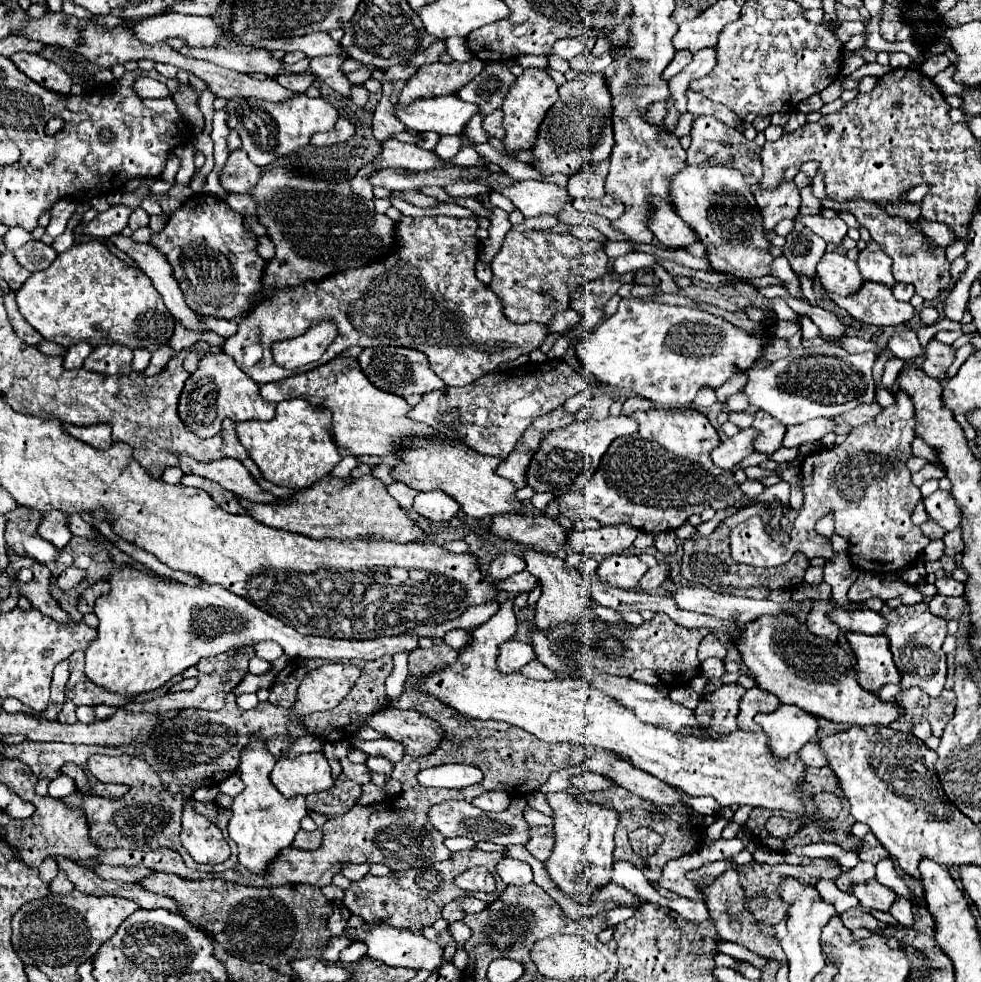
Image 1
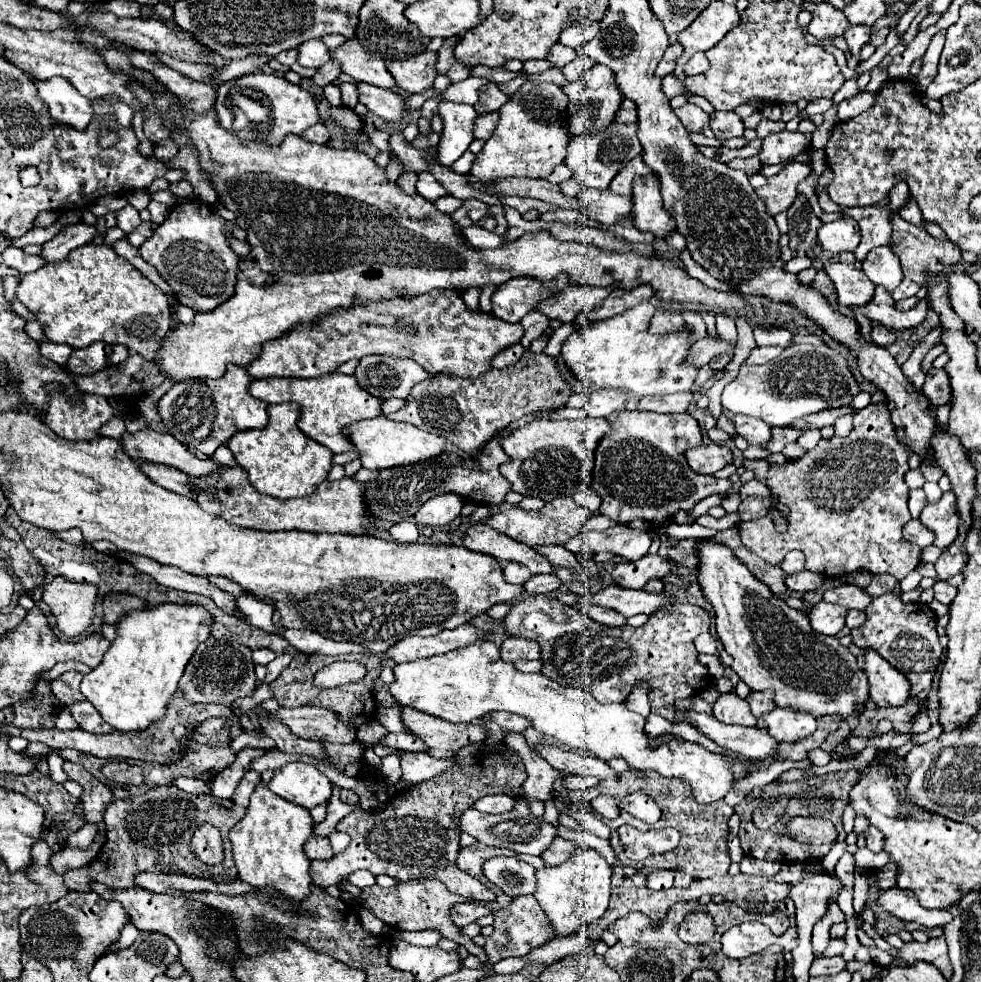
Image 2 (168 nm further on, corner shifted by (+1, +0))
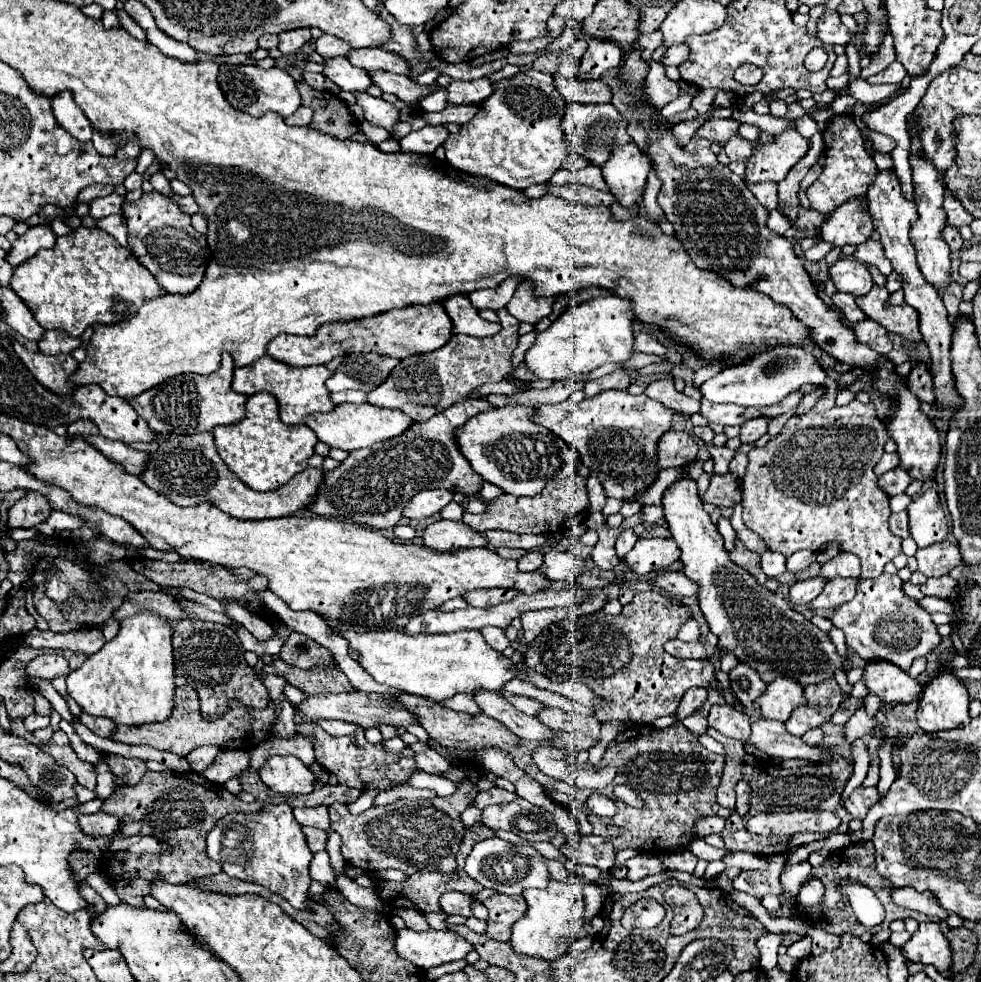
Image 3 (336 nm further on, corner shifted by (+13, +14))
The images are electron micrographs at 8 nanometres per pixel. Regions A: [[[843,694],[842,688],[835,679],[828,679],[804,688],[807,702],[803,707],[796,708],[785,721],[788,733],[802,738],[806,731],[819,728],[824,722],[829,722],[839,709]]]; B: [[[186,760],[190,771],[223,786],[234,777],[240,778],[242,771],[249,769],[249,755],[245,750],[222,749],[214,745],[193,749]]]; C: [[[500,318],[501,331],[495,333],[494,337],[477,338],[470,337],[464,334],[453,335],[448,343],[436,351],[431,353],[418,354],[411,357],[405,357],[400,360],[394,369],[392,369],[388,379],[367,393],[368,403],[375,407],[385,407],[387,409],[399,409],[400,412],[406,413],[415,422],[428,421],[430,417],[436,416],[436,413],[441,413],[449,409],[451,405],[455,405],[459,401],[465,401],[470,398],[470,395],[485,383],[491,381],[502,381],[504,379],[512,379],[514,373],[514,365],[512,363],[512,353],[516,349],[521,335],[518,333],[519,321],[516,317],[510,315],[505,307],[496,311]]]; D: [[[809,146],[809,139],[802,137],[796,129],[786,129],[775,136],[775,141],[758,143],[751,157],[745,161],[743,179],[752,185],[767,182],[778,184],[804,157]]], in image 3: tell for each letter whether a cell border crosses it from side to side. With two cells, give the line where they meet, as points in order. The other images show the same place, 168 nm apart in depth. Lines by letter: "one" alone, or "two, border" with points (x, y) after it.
A: one
B: two, border (220, 748), (207, 767), (199, 773)
C: one
D: one

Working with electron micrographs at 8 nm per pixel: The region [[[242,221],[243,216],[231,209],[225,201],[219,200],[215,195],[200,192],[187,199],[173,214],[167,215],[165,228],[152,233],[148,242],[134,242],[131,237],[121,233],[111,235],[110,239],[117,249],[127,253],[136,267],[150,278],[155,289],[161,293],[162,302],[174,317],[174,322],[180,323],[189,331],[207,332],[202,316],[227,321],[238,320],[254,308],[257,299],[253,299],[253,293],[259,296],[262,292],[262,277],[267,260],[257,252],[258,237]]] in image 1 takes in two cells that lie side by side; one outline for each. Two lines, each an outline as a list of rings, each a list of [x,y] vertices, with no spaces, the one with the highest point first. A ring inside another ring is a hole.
[[[200,192],[187,199],[173,214],[167,215],[167,223],[162,231],[151,234],[149,244],[165,254],[185,302],[198,315],[227,321],[238,320],[254,308],[257,299],[253,299],[253,293],[261,295],[267,260],[257,252],[258,237],[242,221],[243,216],[231,209],[225,201],[215,195]]]
[[[121,233],[111,235],[110,239],[117,249],[120,249],[123,253],[127,253],[137,265],[136,267],[139,267],[150,278],[150,282],[153,283],[155,289],[161,293],[162,302],[165,303],[166,310],[169,310],[169,314],[174,317],[174,322],[180,323],[180,325],[183,325],[189,331],[207,332],[208,328],[206,328],[206,323],[202,316],[194,313],[187,302],[185,302],[185,297],[181,292],[179,283],[173,275],[173,268],[171,268],[171,264],[169,264],[164,253],[158,251],[149,242],[134,242],[131,237],[126,237]]]

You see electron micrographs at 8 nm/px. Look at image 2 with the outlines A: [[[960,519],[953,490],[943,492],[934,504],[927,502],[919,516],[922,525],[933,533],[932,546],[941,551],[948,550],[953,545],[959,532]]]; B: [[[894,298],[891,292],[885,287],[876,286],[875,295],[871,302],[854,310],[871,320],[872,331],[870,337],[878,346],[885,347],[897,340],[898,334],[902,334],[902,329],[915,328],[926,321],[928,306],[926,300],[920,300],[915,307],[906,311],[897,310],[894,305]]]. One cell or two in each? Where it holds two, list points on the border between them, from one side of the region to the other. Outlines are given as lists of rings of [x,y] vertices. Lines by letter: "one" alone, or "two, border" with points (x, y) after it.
A: one
B: two, border (871, 321), (875, 320), (898, 333)

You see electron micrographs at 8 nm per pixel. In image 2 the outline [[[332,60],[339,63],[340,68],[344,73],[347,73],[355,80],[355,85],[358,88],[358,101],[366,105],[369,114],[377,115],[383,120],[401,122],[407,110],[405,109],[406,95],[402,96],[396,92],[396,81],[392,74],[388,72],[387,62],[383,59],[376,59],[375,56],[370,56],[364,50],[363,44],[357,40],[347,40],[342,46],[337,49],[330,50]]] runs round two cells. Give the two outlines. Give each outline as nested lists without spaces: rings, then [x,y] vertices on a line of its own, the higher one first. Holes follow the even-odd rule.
[[[347,40],[337,49],[330,50],[332,60],[339,63],[344,73],[355,82],[366,82],[375,87],[396,92],[396,81],[388,72],[387,62],[376,59],[364,50],[357,40]]]
[[[355,82],[358,88],[358,101],[366,105],[369,114],[377,115],[383,120],[401,122],[407,110],[405,109],[406,95],[375,87],[366,82]]]

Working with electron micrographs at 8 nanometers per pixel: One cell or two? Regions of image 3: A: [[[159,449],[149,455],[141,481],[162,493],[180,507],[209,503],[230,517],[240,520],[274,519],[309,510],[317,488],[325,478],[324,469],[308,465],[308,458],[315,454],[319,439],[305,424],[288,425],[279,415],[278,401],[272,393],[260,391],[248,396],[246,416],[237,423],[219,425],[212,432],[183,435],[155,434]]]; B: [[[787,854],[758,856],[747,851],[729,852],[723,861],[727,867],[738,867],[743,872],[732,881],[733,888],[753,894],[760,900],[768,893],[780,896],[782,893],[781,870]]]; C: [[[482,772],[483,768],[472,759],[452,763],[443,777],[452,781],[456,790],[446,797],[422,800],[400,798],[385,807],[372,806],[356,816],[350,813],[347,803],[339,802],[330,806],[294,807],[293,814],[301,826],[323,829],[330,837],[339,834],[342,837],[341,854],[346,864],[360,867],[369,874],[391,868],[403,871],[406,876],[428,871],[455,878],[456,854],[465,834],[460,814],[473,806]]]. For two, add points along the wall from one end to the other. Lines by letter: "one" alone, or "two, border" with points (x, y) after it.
A: two, border (211, 432), (221, 460), (244, 483), (255, 490), (276, 488), (309, 466)
B: two, border (769, 856), (768, 860), (770, 863), (767, 868), (743, 870)
C: two, border (329, 806), (329, 826), (337, 834)

